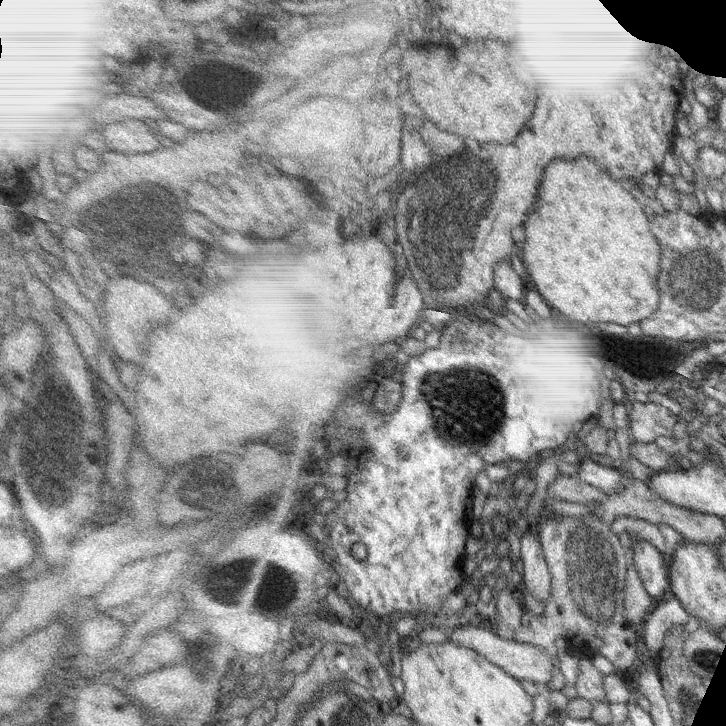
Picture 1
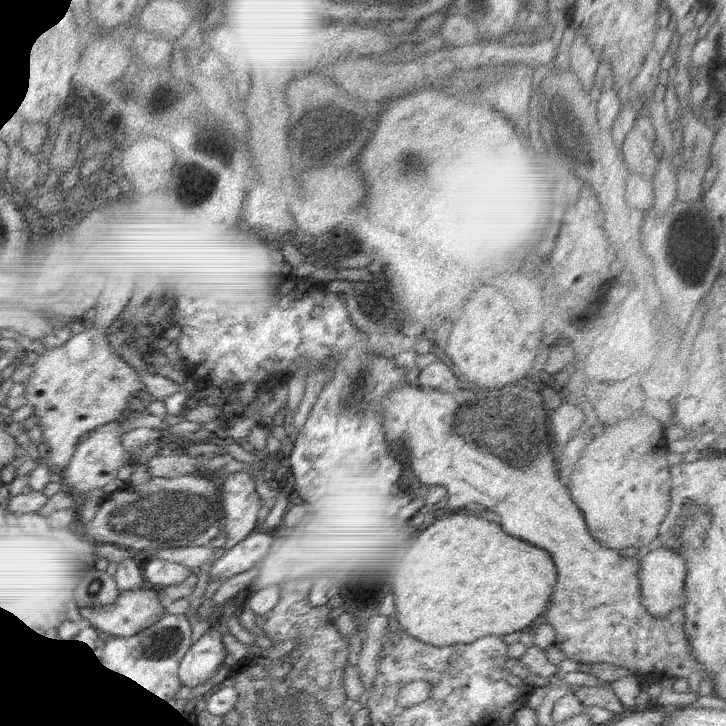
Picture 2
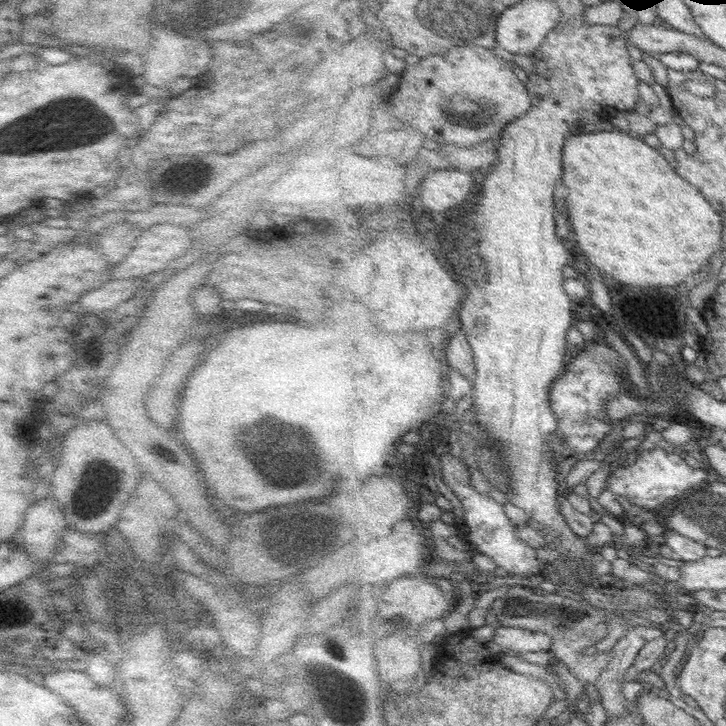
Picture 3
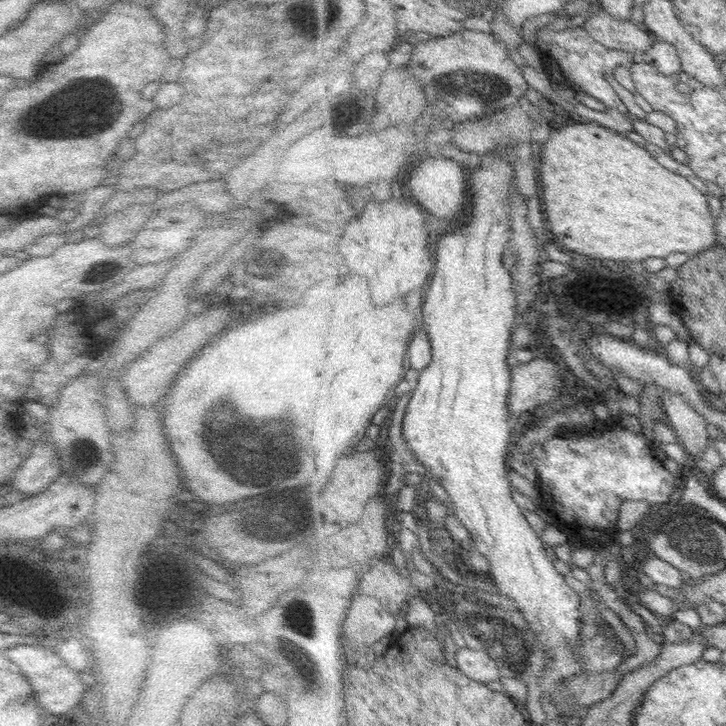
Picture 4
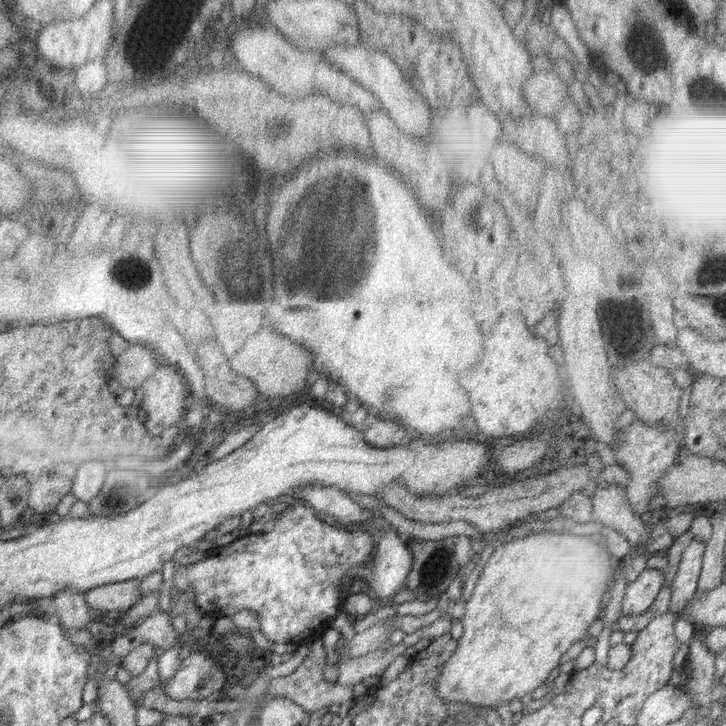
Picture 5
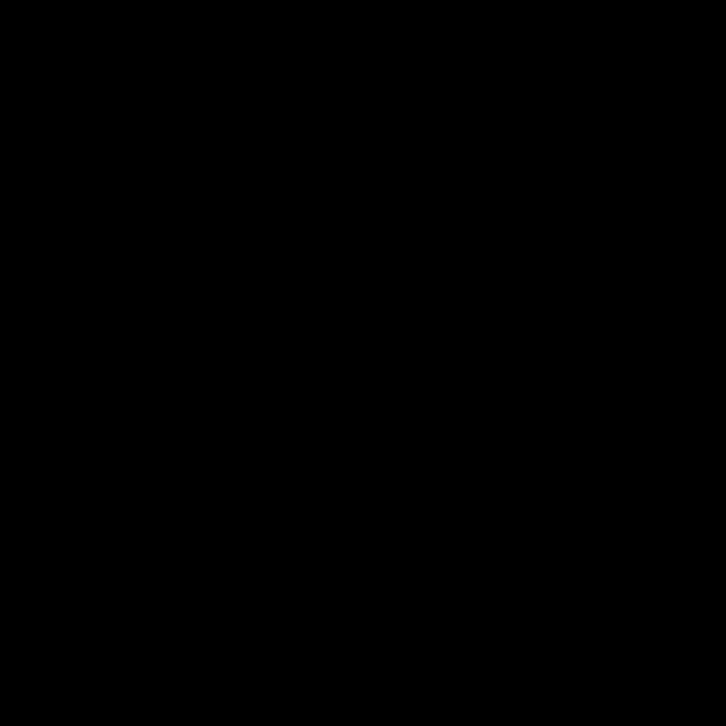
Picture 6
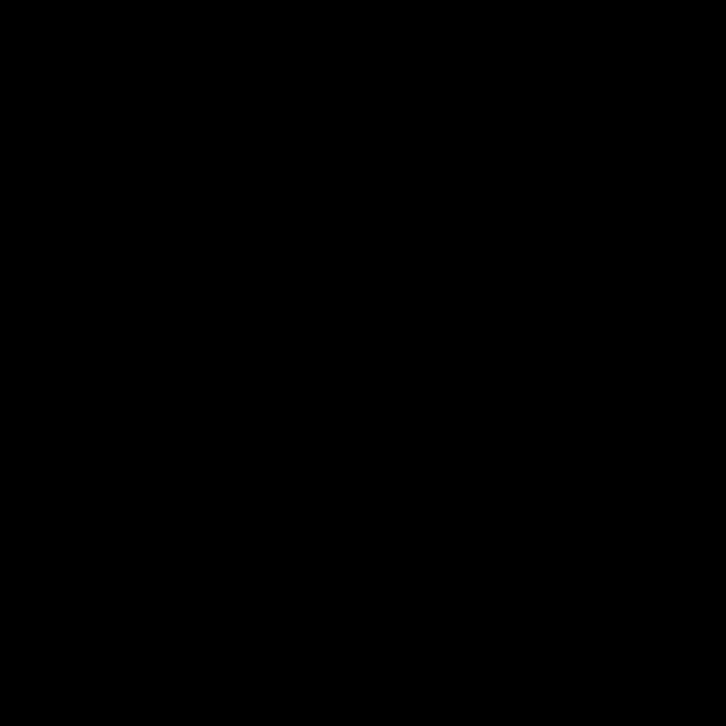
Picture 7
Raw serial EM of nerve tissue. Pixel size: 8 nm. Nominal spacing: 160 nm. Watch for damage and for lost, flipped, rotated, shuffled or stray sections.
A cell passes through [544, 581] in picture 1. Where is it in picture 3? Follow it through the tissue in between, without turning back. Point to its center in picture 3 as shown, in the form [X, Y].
[692, 551]

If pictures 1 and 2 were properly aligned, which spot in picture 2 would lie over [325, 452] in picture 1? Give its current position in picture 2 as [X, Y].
[333, 238]

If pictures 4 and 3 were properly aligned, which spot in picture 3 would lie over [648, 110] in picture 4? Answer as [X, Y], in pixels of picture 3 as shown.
[675, 115]

